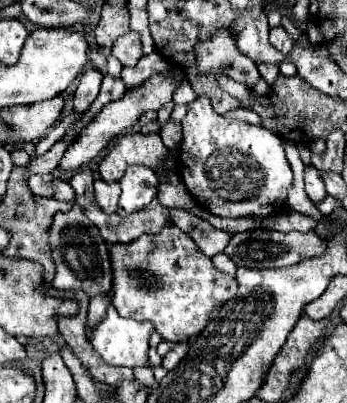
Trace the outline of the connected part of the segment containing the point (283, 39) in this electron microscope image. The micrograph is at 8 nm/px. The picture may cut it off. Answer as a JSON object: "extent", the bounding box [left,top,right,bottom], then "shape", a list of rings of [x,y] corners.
{"extent":[270,25,294,53],"shape":[[[282,25],[270,29],[270,43],[272,43],[276,49],[280,49],[282,53],[290,53],[292,47],[294,47],[294,41],[292,41],[290,33],[288,33]]]}

